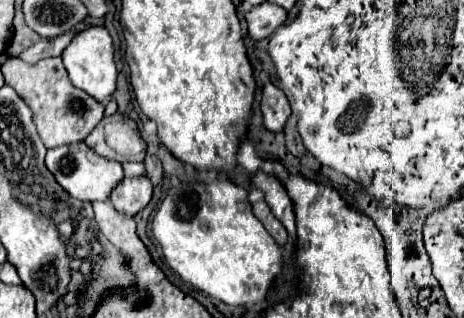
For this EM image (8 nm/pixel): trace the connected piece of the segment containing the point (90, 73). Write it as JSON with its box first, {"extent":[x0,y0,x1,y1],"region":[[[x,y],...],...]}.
{"extent":[62,26,118,102],"region":[[[90,26],[90,28],[82,30],[72,40],[72,44],[62,52],[62,60],[70,74],[72,84],[76,88],[84,90],[86,94],[90,94],[92,98],[96,98],[98,102],[104,102],[106,98],[110,98],[116,92],[118,70],[116,70],[116,62],[114,62],[114,44],[112,44],[112,38],[106,28]]]}

